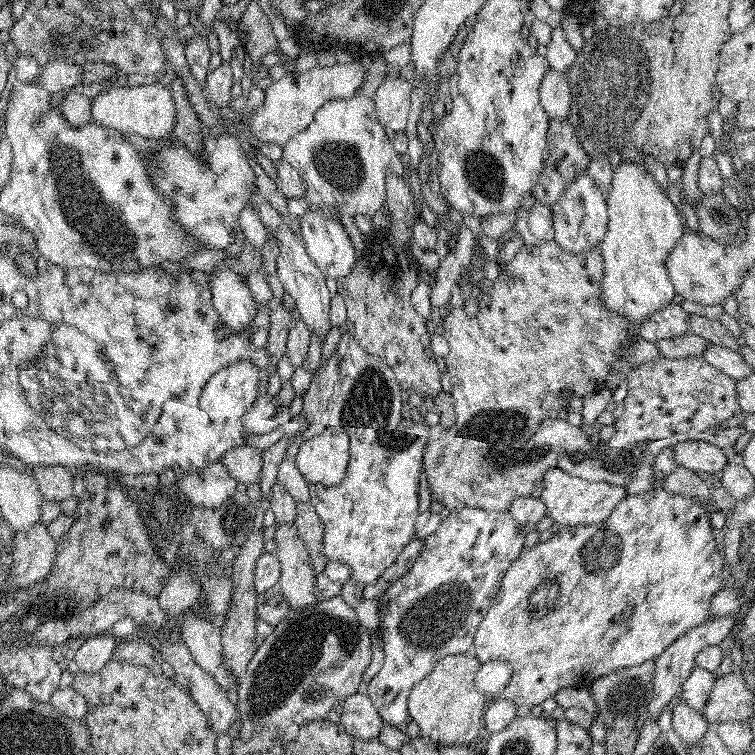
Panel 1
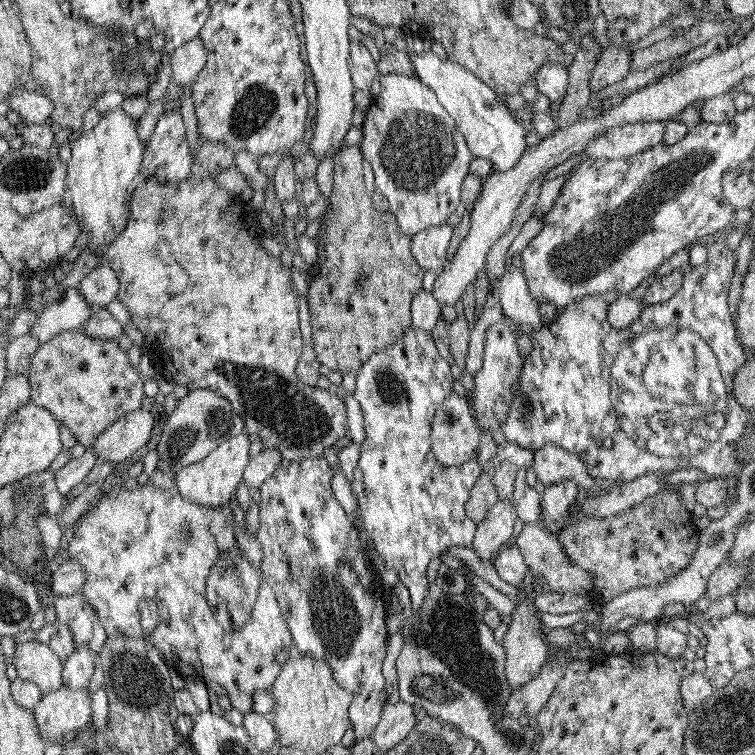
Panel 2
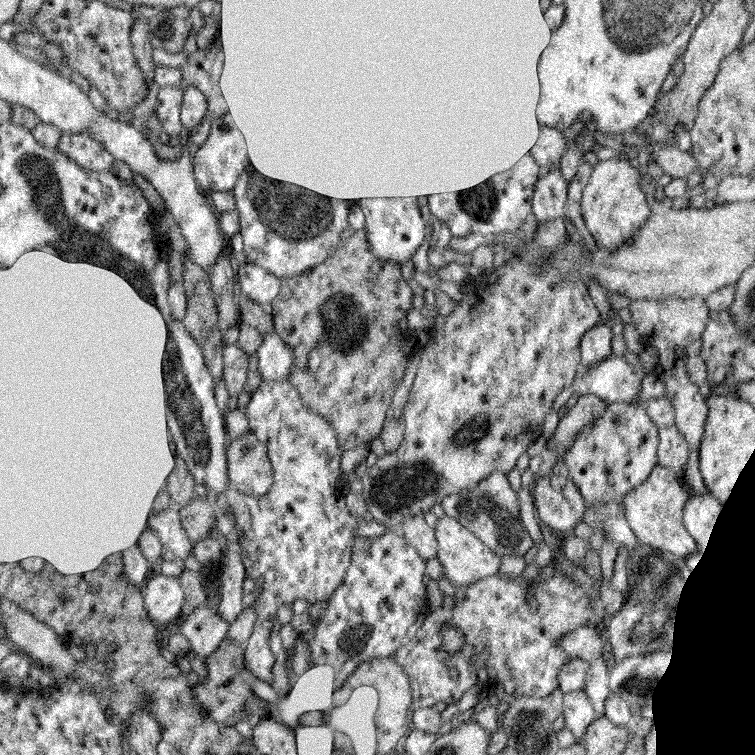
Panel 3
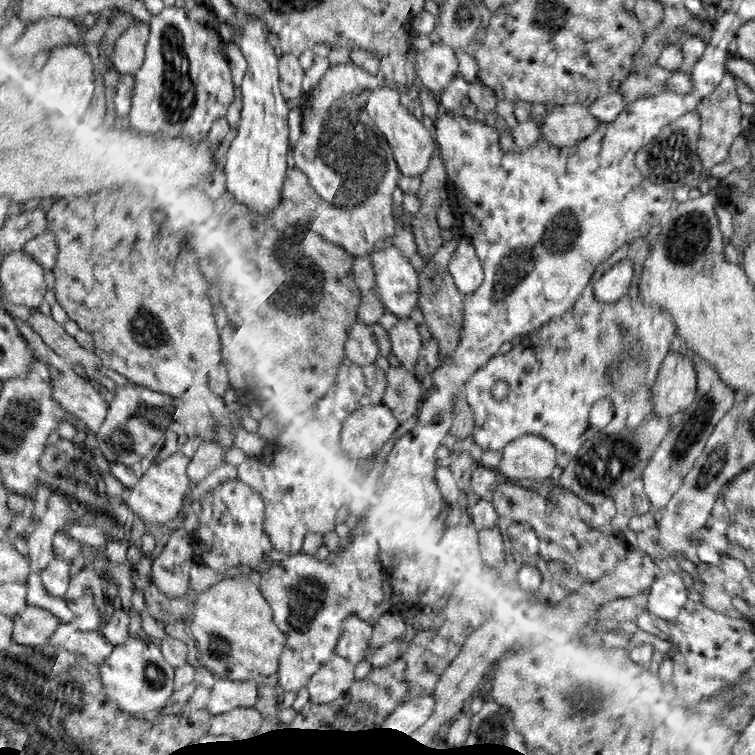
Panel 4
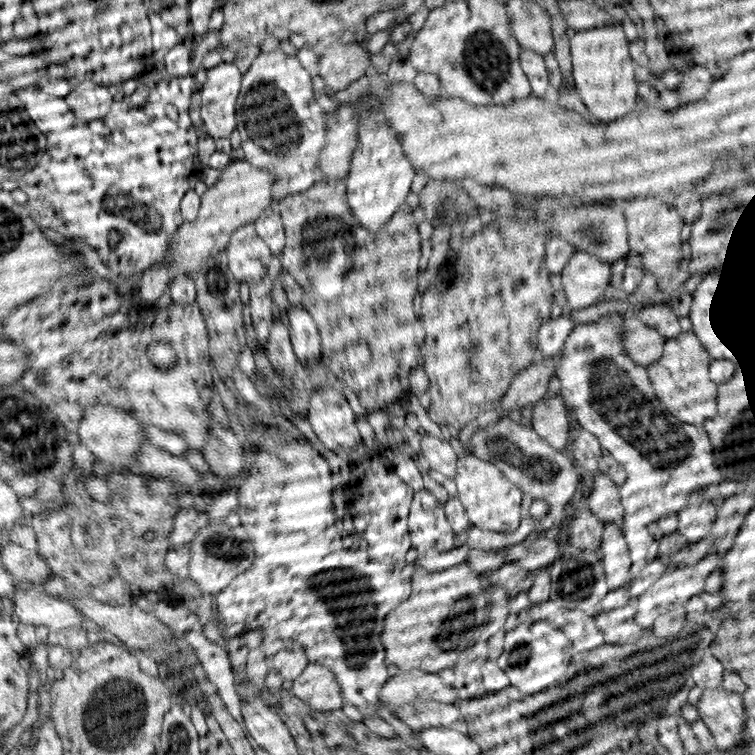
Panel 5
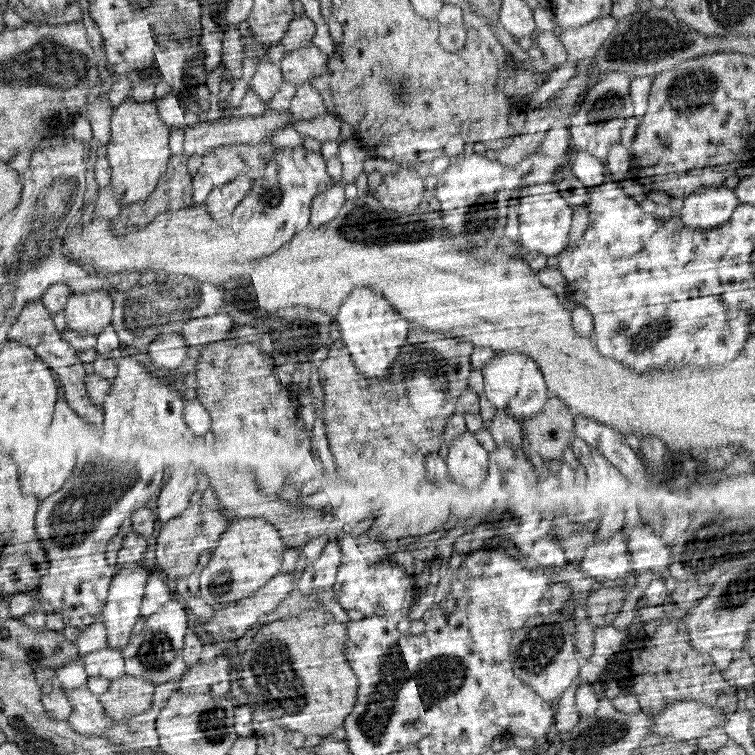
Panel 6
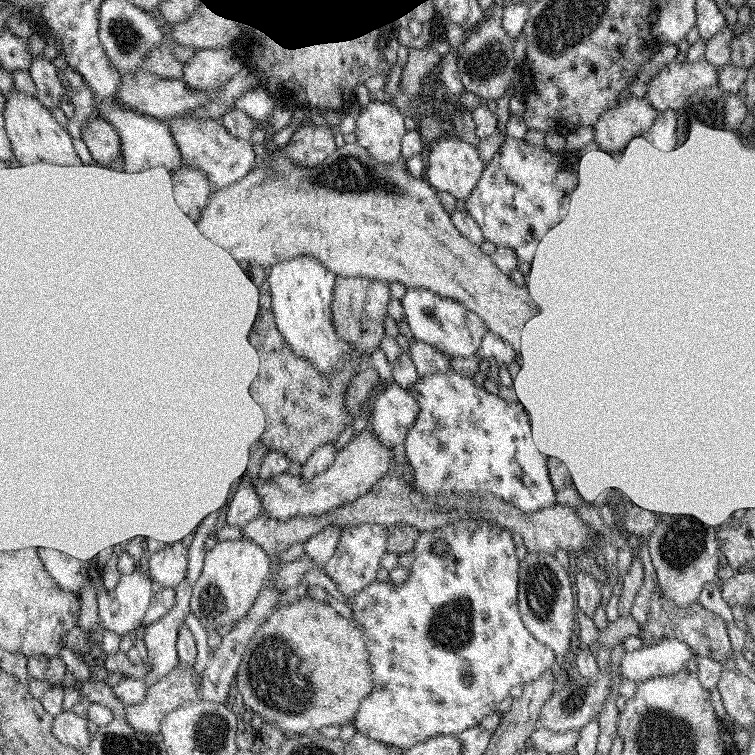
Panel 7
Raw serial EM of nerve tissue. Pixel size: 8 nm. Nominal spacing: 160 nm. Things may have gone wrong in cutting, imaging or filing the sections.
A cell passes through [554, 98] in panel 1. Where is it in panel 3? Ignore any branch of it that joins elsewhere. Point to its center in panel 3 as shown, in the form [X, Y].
[548, 144]

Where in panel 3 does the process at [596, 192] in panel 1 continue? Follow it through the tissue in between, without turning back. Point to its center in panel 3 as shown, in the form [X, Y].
[550, 201]

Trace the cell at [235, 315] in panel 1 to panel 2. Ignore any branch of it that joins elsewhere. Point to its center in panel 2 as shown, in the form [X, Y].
[516, 305]

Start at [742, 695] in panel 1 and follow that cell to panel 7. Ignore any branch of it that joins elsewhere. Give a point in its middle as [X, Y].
[182, 685]

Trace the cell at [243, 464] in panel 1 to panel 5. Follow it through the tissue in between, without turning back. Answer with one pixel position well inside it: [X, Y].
[108, 433]

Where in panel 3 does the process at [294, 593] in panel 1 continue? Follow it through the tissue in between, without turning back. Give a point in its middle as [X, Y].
[166, 525]

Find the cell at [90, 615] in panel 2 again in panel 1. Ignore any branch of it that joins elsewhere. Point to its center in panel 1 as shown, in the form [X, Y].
[675, 664]

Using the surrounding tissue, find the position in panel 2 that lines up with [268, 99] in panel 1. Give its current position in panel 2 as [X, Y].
[479, 101]

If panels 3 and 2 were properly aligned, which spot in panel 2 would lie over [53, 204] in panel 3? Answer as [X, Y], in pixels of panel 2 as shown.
[650, 192]

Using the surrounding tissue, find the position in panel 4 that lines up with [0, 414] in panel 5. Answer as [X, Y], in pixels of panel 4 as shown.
[634, 445]

